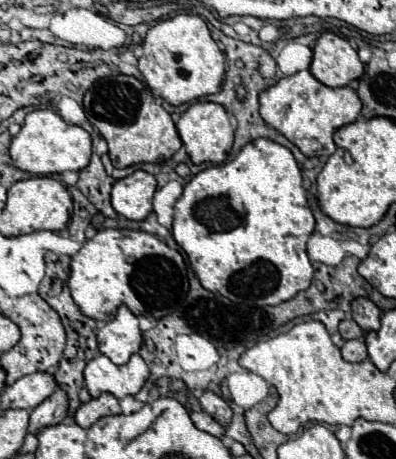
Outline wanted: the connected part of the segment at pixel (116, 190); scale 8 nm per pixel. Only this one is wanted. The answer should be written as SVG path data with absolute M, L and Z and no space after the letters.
M133 171L131 175L115 181L111 191L113 209L133 221L143 221L151 213L151 199L157 189L157 181L147 171Z

